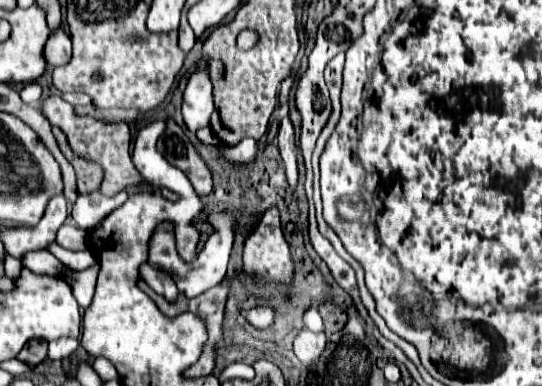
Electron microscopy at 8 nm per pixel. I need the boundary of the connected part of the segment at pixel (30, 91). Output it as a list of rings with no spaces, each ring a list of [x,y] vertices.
[[[31,82],[21,90],[21,100],[25,104],[35,104],[39,100],[39,96],[41,96],[41,86],[37,82]]]

